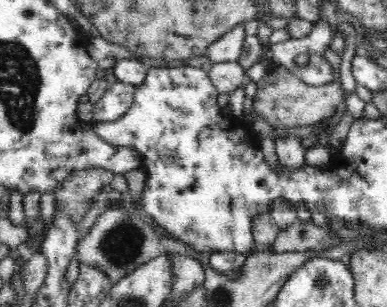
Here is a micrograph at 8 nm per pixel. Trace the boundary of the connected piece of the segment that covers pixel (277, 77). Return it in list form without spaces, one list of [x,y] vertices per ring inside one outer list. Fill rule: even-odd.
[[[330,51],[330,63],[334,68],[334,81],[315,86],[300,81],[287,69],[270,69],[262,79],[256,82],[257,93],[253,98],[252,110],[254,109],[273,128],[302,127],[302,125],[315,125],[328,120],[338,111],[338,105],[343,102],[342,97],[344,97],[339,72],[342,55]]]

